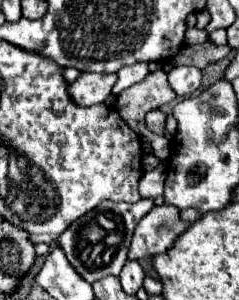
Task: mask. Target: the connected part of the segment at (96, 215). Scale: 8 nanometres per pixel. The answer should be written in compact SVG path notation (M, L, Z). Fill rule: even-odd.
M140 200L134 204L102 202L98 208L84 214L80 220L72 222L68 230L58 236L58 246L64 248L64 254L72 268L76 268L76 272L90 284L102 280L104 276L120 276L120 270L126 262L132 232L136 224L142 220L142 216L150 212L152 206L152 200Z

